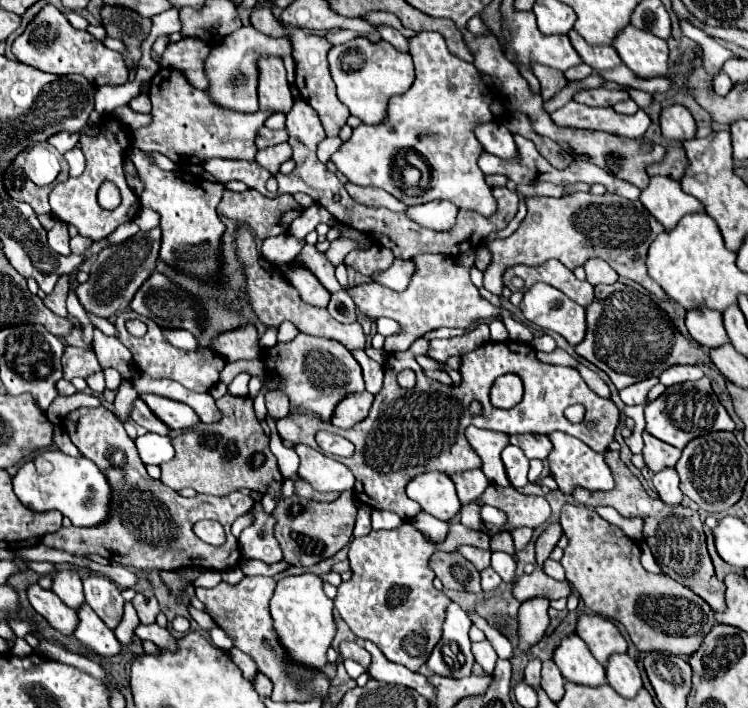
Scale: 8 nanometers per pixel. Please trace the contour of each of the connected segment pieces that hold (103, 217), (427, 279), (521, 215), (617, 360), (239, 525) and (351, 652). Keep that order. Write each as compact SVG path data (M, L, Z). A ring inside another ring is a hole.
M115 120L115 122L101 122L99 126L99 134L95 138L89 138L89 136L81 136L79 144L81 144L81 150L87 158L87 166L85 166L85 172L79 176L79 178L69 178L67 182L61 182L53 188L51 196L49 196L49 202L51 202L51 210L53 214L61 220L61 222L67 222L67 224L73 224L81 236L85 238L91 238L91 240L101 240L105 236L109 236L113 230L117 230L117 226L121 226L123 222L135 218L137 210L139 210L139 204L137 204L137 196L127 188L125 184L125 176L123 170L123 148L119 146L117 138L125 136L127 140L127 132L123 130L123 126ZM103 180L111 180L117 184L117 188L121 190L121 204L119 208L115 210L103 210L99 204L97 204L97 190L101 186Z
M475 250L463 252L459 264L443 254L417 254L412 261L417 264L417 268L405 292L383 288L377 282L361 284L359 288L349 290L357 308L361 312L369 312L369 318L375 320L375 318L387 316L401 324L403 332L385 339L383 348L386 352L408 350L419 336L441 326L469 328L477 320L497 318L501 314L501 308L495 308L491 302L487 302L469 278L469 270L473 268L473 262L475 262Z
M520 197L519 199L520 200L519 200L518 212L516 216L513 218L513 220L511 220L511 222L509 222L507 227L504 228L503 230L489 234L485 240L485 243L492 241L494 239L497 239L497 238L507 238L511 234L513 234L515 230L517 230L520 223L523 221L523 219L525 218L527 214L527 207L525 206L523 197Z
M615 282L611 286L595 286L595 304L591 304L591 308L587 308L587 336L583 340L583 344L575 346L575 352L579 356L583 356L585 360L589 360L591 364L595 364L599 370L603 370L611 382L615 384L617 390L635 384L639 380L645 378L657 378L661 376L663 370L667 370L667 366L675 366L675 364L689 364L689 366L709 366L715 368L713 362L709 360L709 352L695 342L693 338L683 336L675 324L671 322L671 318L667 316L665 310L661 310L649 296L621 284Z
M253 509L237 518L231 527L232 534L239 539L241 532L253 523L253 518Z
M341 642L341 644L339 644L339 652L341 652L343 658L355 660L355 662L359 662L363 668L367 668L367 664L371 662L369 652L367 652L363 646L359 646L357 642Z

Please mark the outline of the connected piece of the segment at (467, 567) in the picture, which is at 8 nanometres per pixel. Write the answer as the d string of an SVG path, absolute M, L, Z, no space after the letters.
M435 552L429 560L429 566L445 588L481 592L477 568L459 552Z

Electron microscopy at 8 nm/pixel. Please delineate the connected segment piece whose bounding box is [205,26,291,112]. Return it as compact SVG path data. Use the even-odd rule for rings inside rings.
M243 26L237 32L231 32L225 36L217 46L213 46L209 58L205 60L205 72L209 78L209 96L221 104L223 108L237 110L237 112L257 112L259 102L257 102L257 68L255 60L259 56L289 56L291 54L291 44L289 40L283 38L269 38L263 36L261 32L255 32L251 26Z

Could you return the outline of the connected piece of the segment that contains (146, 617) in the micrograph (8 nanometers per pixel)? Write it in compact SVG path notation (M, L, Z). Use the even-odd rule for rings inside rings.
M137 594L133 598L133 606L139 614L139 620L143 624L153 624L155 622L155 616L159 614L159 604L157 604L157 598L155 596L143 596L143 594Z

